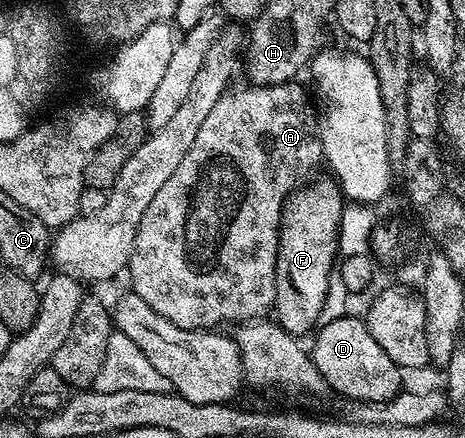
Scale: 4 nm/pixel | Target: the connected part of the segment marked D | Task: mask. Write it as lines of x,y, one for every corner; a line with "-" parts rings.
346,314
335,318
334,321
322,324
316,329
313,338
313,348
311,344
313,361
319,370
319,374
323,374
326,385
332,391
334,388
335,391
342,392
345,396
350,396
350,401
367,404
390,400
395,398
398,392
402,391
402,369
398,368
395,362
391,362
391,358
387,358
387,350
383,350
383,346
379,346
379,342
375,342
375,338
371,338
371,330
367,330
365,321
360,315
352,316
352,314

